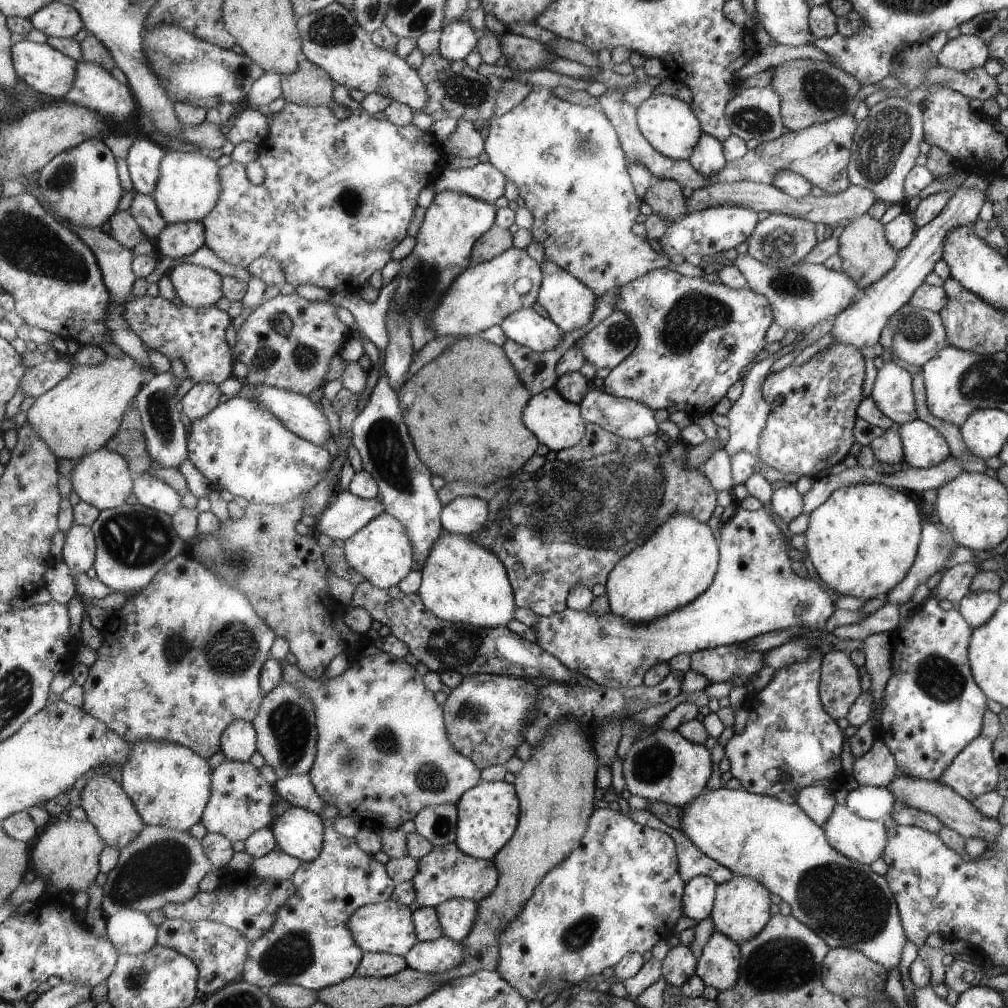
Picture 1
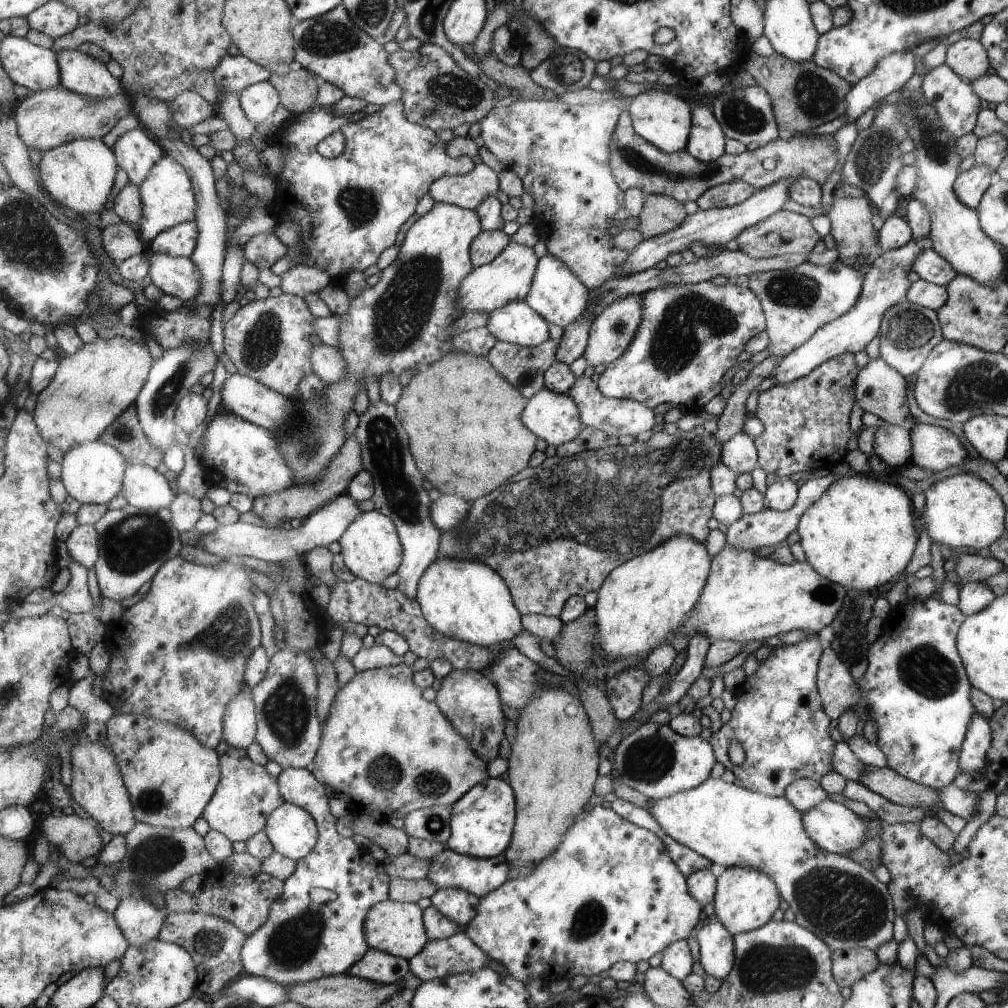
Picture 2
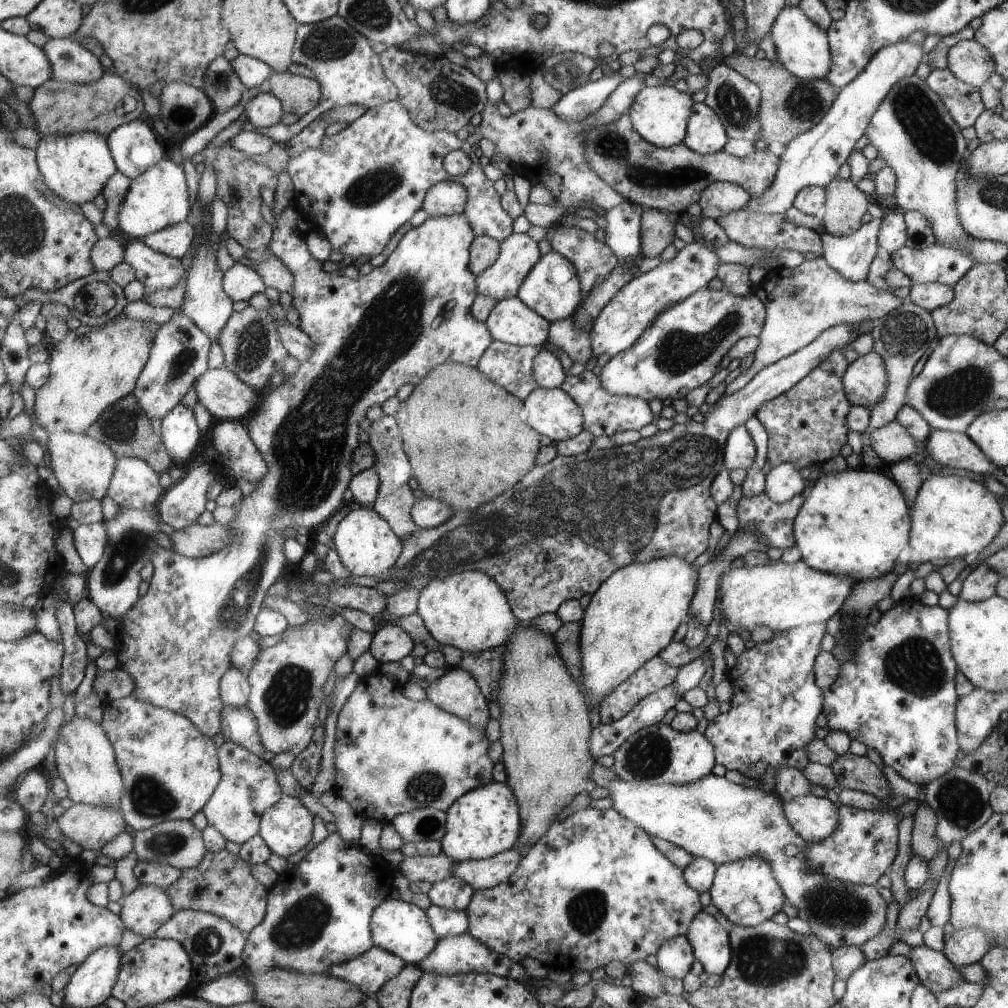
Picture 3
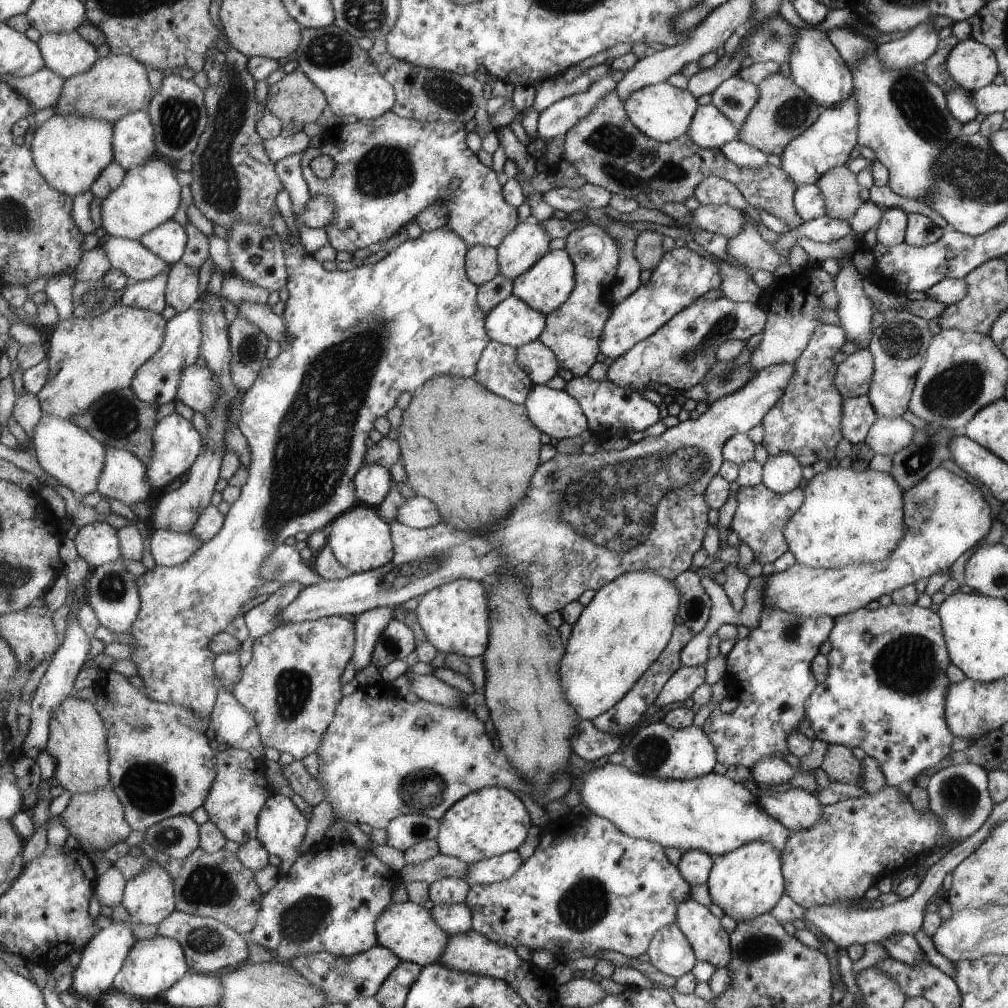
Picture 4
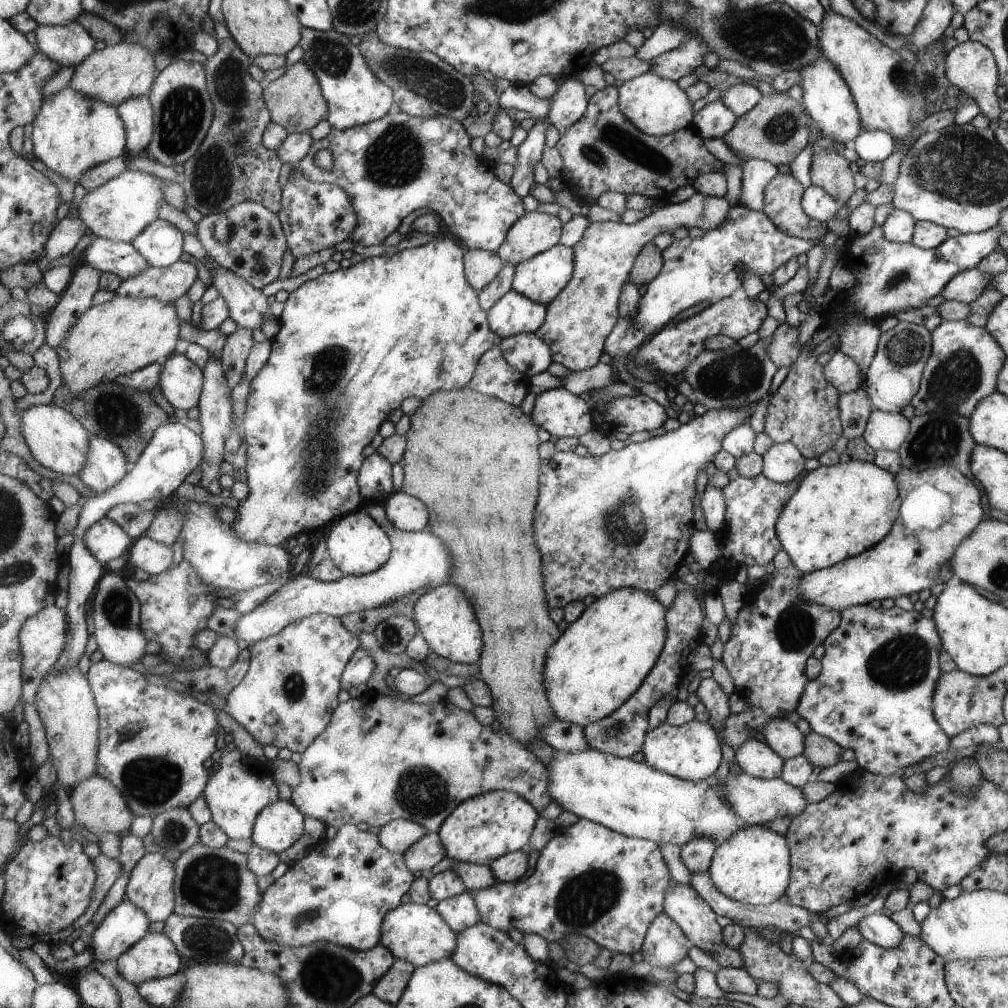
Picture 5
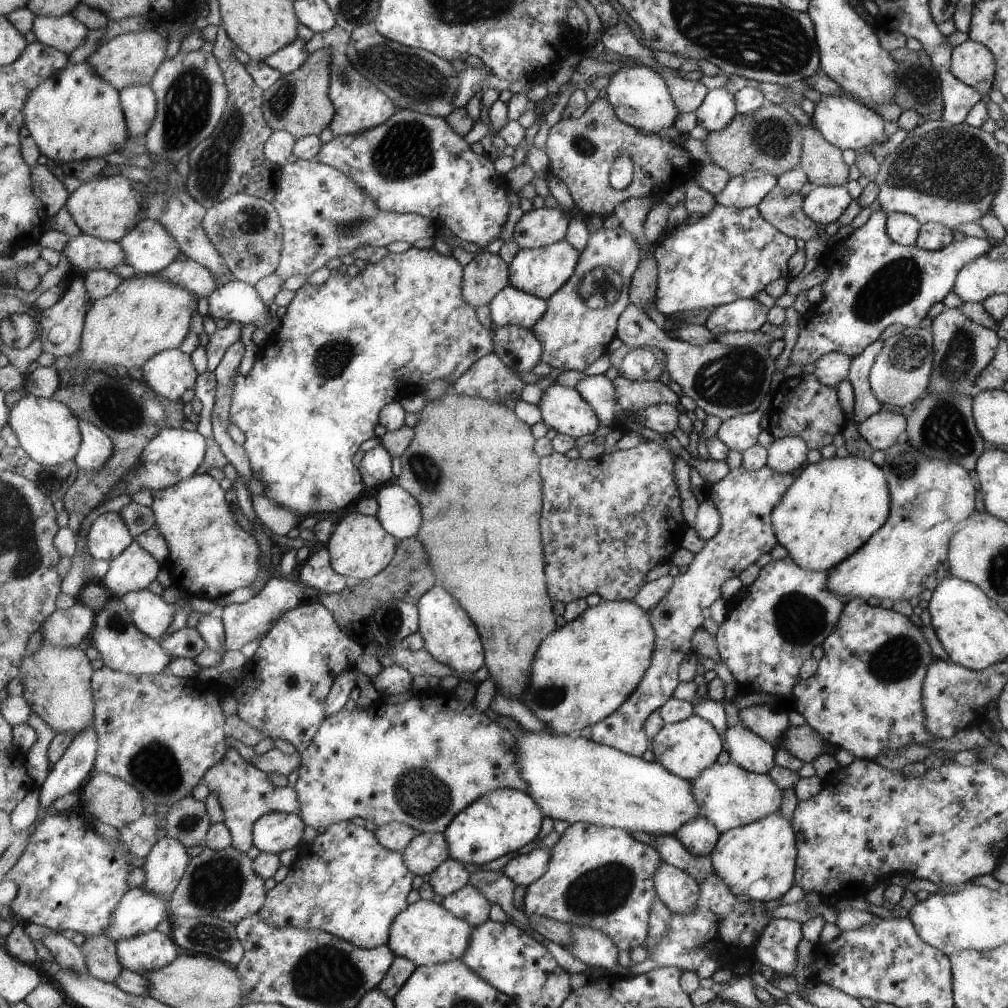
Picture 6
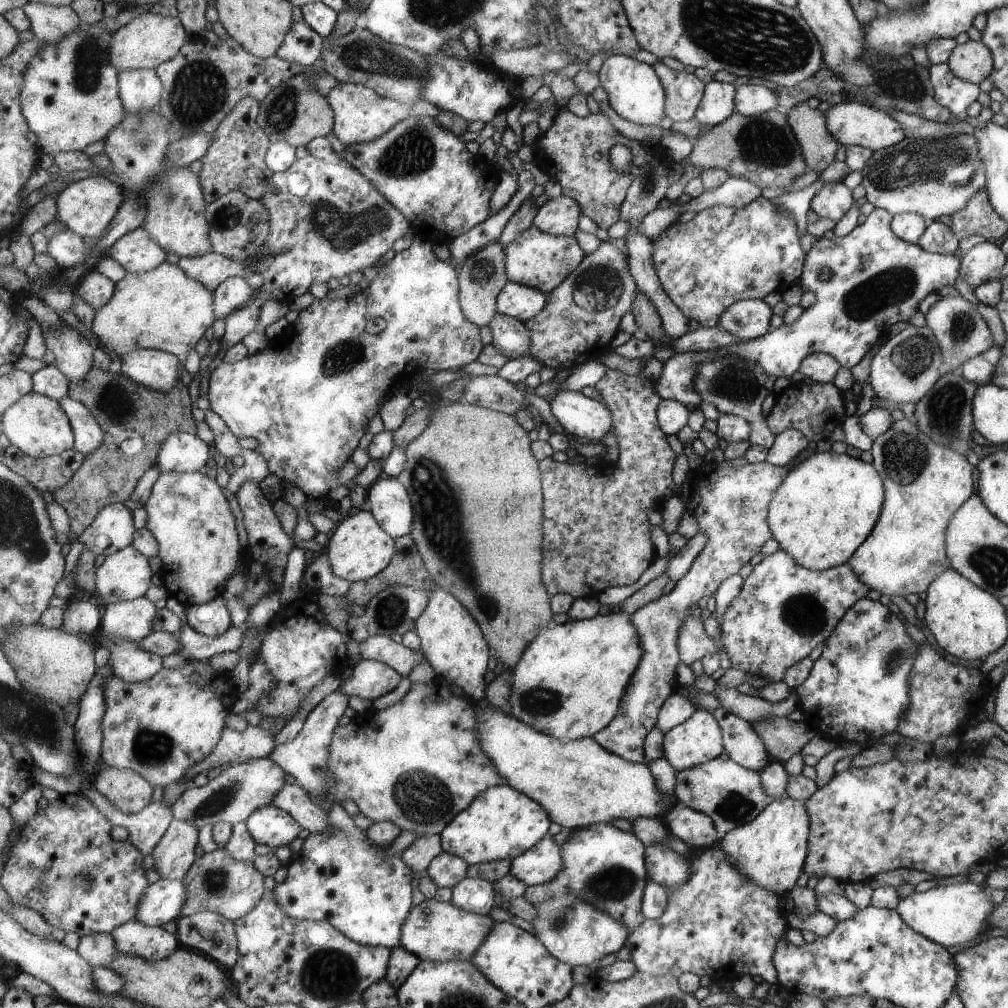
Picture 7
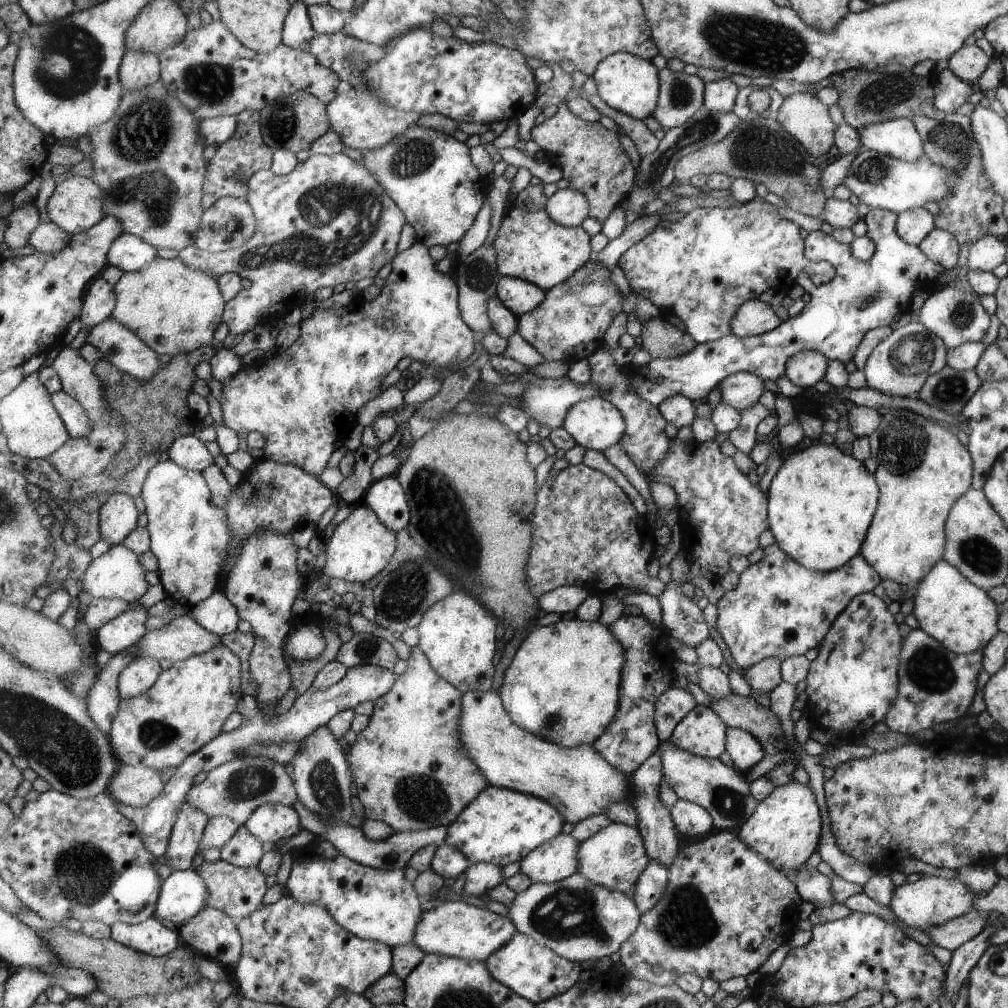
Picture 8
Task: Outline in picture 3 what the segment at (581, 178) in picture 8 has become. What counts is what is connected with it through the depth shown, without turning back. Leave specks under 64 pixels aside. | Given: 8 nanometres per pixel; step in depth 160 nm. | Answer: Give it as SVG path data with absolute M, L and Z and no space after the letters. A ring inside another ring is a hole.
M625 114L608 125L598 125L590 129L588 133L588 142L586 143L586 155L594 168L594 171L603 177L619 194L626 199L639 203L645 210L654 208L665 210L665 212L674 212L678 216L687 214L687 208L693 202L699 202L702 192L715 181L727 181L741 186L751 197L762 193L769 187L774 179L780 163L779 156L771 151L756 149L751 151L746 157L734 157L733 155L721 151L713 154L702 155L700 152L691 150L684 142L680 145L663 148L651 144L637 132L634 122L628 114Z

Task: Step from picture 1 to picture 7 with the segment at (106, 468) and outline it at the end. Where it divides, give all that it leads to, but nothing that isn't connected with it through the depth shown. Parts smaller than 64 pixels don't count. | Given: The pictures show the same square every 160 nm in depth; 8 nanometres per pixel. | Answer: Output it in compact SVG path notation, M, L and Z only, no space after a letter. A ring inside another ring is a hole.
M31 391L6 410L2 419L4 434L11 444L33 458L44 459L60 455L75 446L76 436L70 416L57 399Z

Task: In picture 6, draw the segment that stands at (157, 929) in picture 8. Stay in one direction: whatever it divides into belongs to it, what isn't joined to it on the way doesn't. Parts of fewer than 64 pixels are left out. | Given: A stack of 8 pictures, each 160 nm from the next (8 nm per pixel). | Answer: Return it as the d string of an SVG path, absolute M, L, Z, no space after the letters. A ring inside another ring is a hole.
M159 930L121 939L117 945L123 968L140 975L173 964L182 953L173 936L163 934Z

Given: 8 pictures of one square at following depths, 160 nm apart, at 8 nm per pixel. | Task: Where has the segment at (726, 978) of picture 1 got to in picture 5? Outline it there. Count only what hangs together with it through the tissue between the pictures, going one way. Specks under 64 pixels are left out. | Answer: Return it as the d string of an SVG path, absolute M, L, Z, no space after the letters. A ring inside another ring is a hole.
M673 880L672 886L666 891L665 908L665 912L686 932L693 945L699 947L709 958L715 960L720 967L740 968L742 956L739 952L735 952L723 944L721 928L715 924L717 916L699 892L695 890L695 887L676 883Z

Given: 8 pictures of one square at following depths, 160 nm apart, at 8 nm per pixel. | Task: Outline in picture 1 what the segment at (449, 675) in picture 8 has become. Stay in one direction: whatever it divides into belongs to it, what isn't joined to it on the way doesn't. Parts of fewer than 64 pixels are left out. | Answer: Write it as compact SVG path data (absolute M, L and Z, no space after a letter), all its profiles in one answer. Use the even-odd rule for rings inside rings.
M445 531L424 562L419 594L425 606L440 619L500 627L515 616L516 600L504 562L499 555L473 537Z

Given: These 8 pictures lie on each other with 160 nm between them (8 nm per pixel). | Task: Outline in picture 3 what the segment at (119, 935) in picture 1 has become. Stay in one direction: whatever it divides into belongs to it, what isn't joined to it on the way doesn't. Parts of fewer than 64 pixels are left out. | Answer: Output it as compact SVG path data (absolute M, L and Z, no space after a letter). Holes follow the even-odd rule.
M156 885L137 886L124 898L121 907L127 930L143 939L157 936L158 930L176 913L166 889Z

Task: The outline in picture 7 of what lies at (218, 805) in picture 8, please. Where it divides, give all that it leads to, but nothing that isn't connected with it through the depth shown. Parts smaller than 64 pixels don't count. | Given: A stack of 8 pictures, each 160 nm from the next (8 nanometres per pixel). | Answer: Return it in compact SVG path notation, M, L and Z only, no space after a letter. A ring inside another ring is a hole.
M270 756L237 762L202 787L187 789L172 806L175 820L194 824L198 829L207 824L227 821L231 824L245 822L261 807L271 805L278 792L286 786L285 769Z

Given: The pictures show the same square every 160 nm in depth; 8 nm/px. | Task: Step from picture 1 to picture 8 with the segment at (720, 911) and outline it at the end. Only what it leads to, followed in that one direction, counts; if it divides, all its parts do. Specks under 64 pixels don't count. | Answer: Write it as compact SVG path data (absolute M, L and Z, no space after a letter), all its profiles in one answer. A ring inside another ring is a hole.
M793 780L775 787L759 801L754 813L739 826L735 833L755 854L760 854L779 871L795 871L815 852L821 830L821 815L815 803L813 790Z

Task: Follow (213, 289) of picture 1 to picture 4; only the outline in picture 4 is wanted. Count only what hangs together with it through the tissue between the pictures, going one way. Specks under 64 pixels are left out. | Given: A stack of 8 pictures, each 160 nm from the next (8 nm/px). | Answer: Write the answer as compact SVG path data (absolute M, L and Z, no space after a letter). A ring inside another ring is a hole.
M109 236L102 249L111 259L113 267L135 281L154 279L157 275L168 273L172 266L141 241L125 237Z

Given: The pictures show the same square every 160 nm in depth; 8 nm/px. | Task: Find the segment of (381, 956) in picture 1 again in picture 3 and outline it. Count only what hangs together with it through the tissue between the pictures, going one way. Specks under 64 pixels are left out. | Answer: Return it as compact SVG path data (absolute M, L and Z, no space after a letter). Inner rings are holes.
M375 945L352 961L331 964L327 974L355 983L365 994L375 996L406 966L402 956Z

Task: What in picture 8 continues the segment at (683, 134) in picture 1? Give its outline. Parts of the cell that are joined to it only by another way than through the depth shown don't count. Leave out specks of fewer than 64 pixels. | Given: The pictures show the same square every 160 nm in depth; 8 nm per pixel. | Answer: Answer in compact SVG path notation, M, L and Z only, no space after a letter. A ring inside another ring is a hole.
M621 51L602 60L593 77L598 82L597 92L611 108L639 120L653 117L658 110L662 88L660 68L650 60Z

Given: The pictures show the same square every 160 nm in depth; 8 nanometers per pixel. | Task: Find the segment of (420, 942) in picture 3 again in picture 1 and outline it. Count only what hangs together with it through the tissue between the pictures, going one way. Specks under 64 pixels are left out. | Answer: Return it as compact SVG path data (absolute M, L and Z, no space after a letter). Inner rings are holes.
M393 900L382 903L371 903L362 906L350 916L349 928L363 952L391 953L392 955L406 956L406 954L420 942L413 920L414 911L407 905Z

